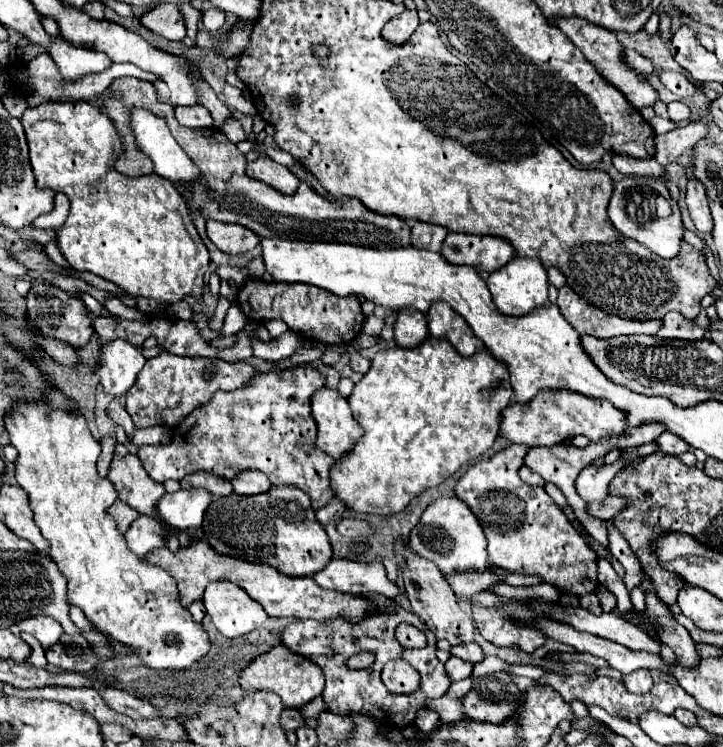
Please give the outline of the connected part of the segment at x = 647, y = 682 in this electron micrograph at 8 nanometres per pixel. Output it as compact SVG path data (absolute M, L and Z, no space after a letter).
M640 669L640 671L634 671L630 675L624 675L622 681L628 687L628 691L634 691L634 693L644 693L644 691L648 691L654 685L648 669L644 669L644 671Z

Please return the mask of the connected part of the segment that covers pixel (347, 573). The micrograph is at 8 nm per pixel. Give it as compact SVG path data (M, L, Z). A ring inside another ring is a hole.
M332 559L322 571L312 575L314 583L324 589L336 589L342 593L384 593L386 597L394 597L402 593L396 583L388 581L384 565L360 565L344 559Z

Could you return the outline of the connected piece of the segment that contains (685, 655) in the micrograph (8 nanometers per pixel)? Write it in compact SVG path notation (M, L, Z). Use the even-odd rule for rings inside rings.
M646 593L646 613L652 615L654 619L658 617L658 623L662 625L662 633L660 633L660 641L666 643L674 653L676 653L676 661L682 667L698 667L700 663L700 653L696 651L696 643L692 641L690 633L678 625L670 611L666 609L666 605L662 601L658 601L654 595Z

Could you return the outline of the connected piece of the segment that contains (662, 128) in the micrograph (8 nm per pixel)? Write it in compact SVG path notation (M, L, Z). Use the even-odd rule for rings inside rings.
M655 116L651 121L649 121L649 124L656 135L668 133L676 128L685 127L688 123L690 123L689 119L674 123L669 119L660 116Z

